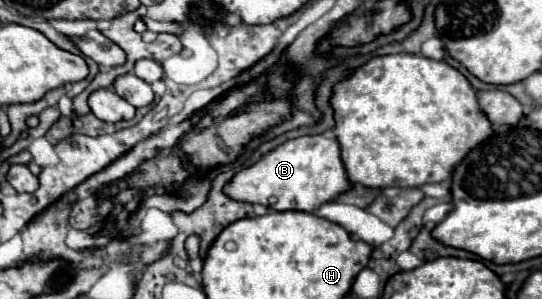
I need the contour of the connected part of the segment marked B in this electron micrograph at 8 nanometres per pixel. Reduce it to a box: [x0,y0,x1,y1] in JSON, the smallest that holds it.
[225,136,353,212]

